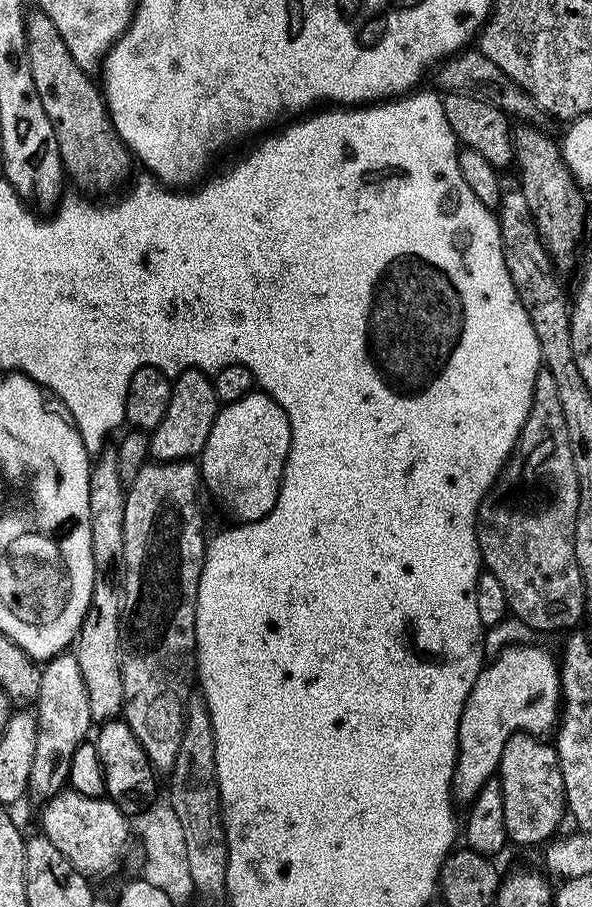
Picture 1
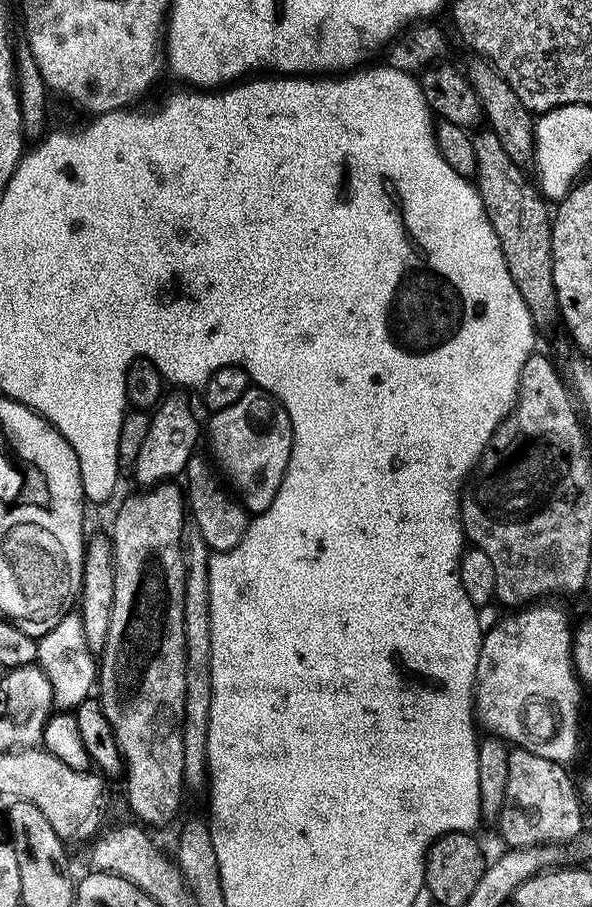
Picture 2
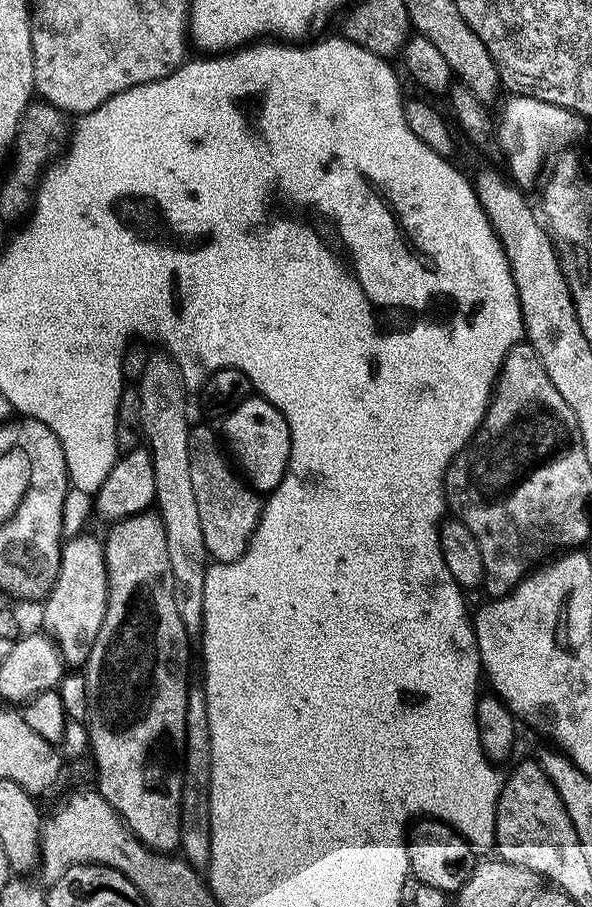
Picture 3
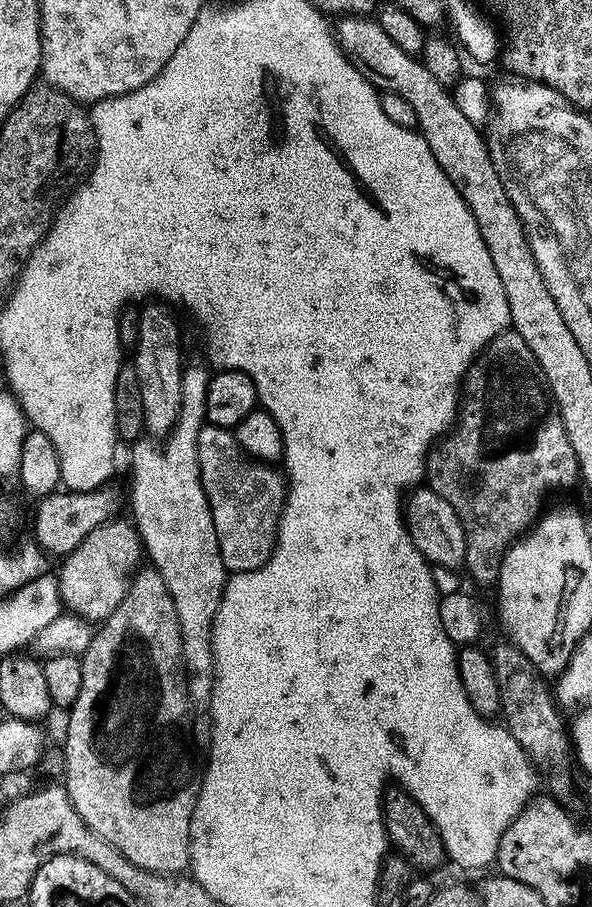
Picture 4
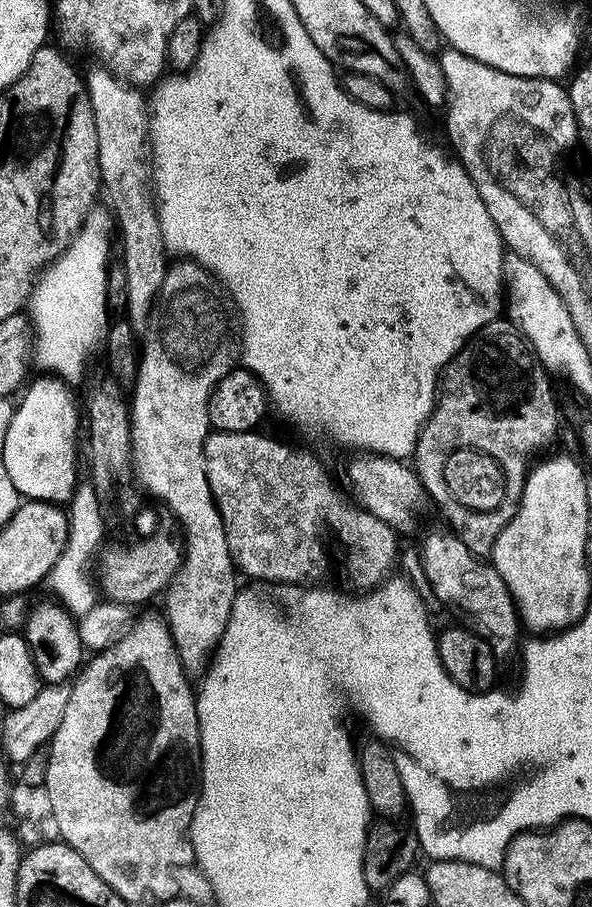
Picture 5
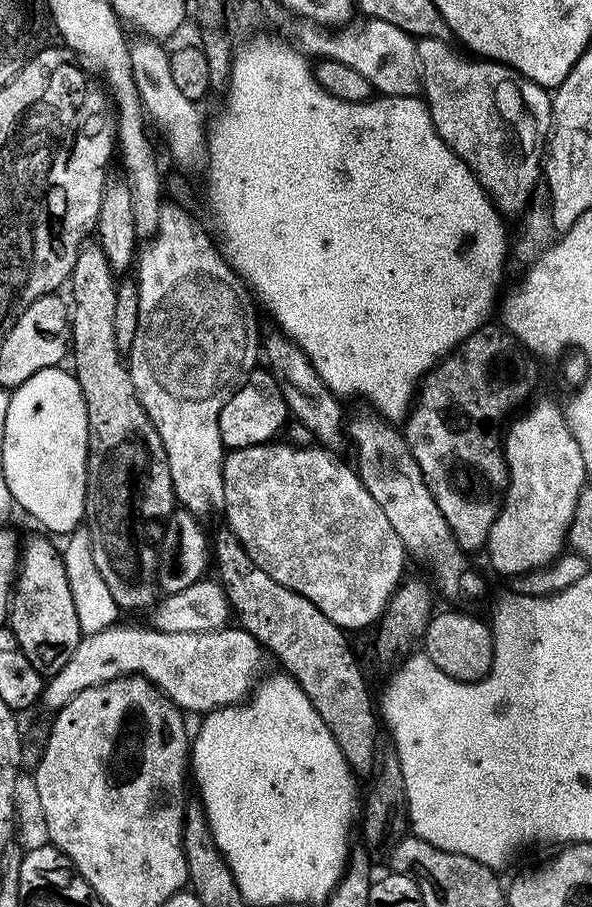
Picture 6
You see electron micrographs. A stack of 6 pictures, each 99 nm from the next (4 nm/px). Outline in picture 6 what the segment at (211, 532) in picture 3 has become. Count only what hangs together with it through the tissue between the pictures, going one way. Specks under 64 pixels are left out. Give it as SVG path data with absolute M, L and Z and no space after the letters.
M271 441L258 446L242 447L231 449L223 462L223 509L226 510L226 526L238 538L240 545L246 550L247 556L252 564L258 566L260 570L265 570L270 578L274 578L279 585L286 586L304 598L308 598L314 606L322 610L326 618L330 618L335 625L347 631L360 630L371 624L375 625L386 606L388 605L394 591L403 581L405 562L408 562L407 552L404 550L404 543L398 538L394 531L394 526L387 520L386 512L382 510L378 502L371 497L366 490L365 484L361 482L359 473L351 465L344 465L334 456L329 449L322 446L310 446L308 448L296 448L290 444L280 444L279 441Z

